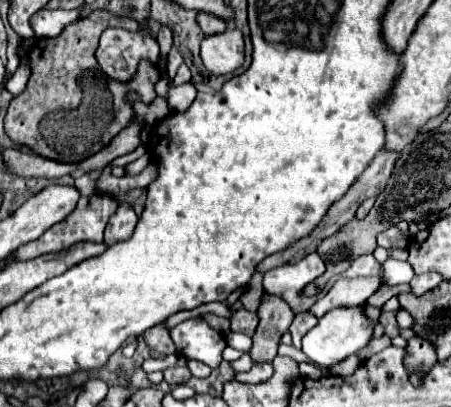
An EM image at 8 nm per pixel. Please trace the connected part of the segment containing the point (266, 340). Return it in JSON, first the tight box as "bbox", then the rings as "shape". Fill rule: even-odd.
{"bbox":[250,294,294,364],"shape":[[[266,294],[258,310],[258,316],[260,316],[260,324],[254,332],[254,346],[250,350],[254,364],[272,362],[276,358],[280,338],[292,324],[294,312],[282,298]]]}

